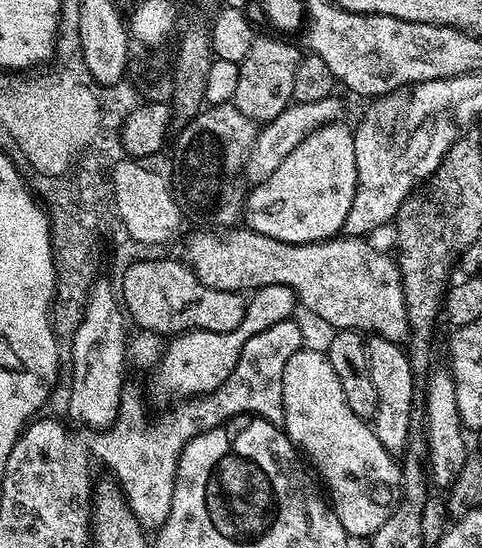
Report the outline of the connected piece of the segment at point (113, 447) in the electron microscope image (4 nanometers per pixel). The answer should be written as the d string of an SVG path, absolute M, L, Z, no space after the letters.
M289 320L282 324L274 324L274 328L266 328L266 332L258 332L258 336L250 336L242 348L242 356L238 356L238 364L234 364L234 372L230 372L230 380L219 386L213 394L206 394L183 403L184 406L165 426L151 426L144 415L144 402L136 394L125 393L120 404L120 413L116 421L107 427L99 436L94 452L95 457L108 458L111 477L120 483L120 490L126 496L138 524L145 531L156 532L166 524L172 508L174 484L176 483L176 459L180 457L184 445L194 436L204 430L213 430L234 418L241 416L255 416L265 418L268 422L277 424L284 420L284 401L282 400L282 368L286 368L286 360L294 356L305 345L304 334L296 320Z

